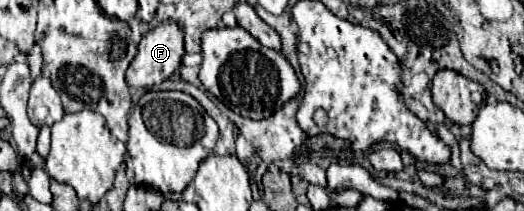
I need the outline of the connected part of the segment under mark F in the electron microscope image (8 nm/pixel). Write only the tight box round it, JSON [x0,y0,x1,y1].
[127,23,183,87]

